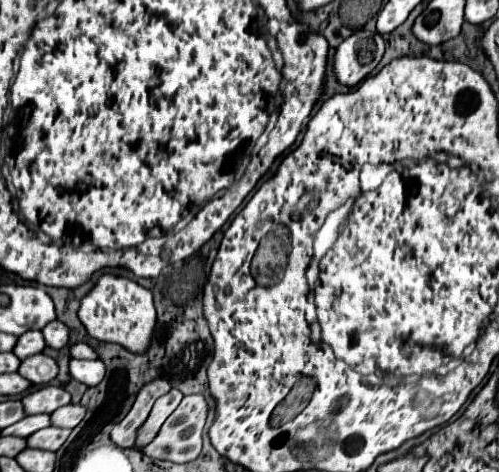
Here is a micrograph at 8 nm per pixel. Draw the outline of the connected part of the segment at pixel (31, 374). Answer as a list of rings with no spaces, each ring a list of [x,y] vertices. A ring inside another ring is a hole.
[[[40,353],[40,355],[32,355],[32,357],[24,359],[18,373],[34,385],[46,385],[52,379],[56,379],[58,363],[56,363],[56,359]]]

